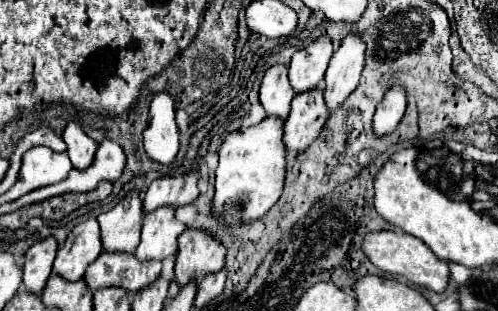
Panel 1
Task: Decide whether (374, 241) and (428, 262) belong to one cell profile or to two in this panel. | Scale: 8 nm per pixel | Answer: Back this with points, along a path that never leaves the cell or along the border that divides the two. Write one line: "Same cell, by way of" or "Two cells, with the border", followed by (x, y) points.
Same cell, by way of (398, 258)

